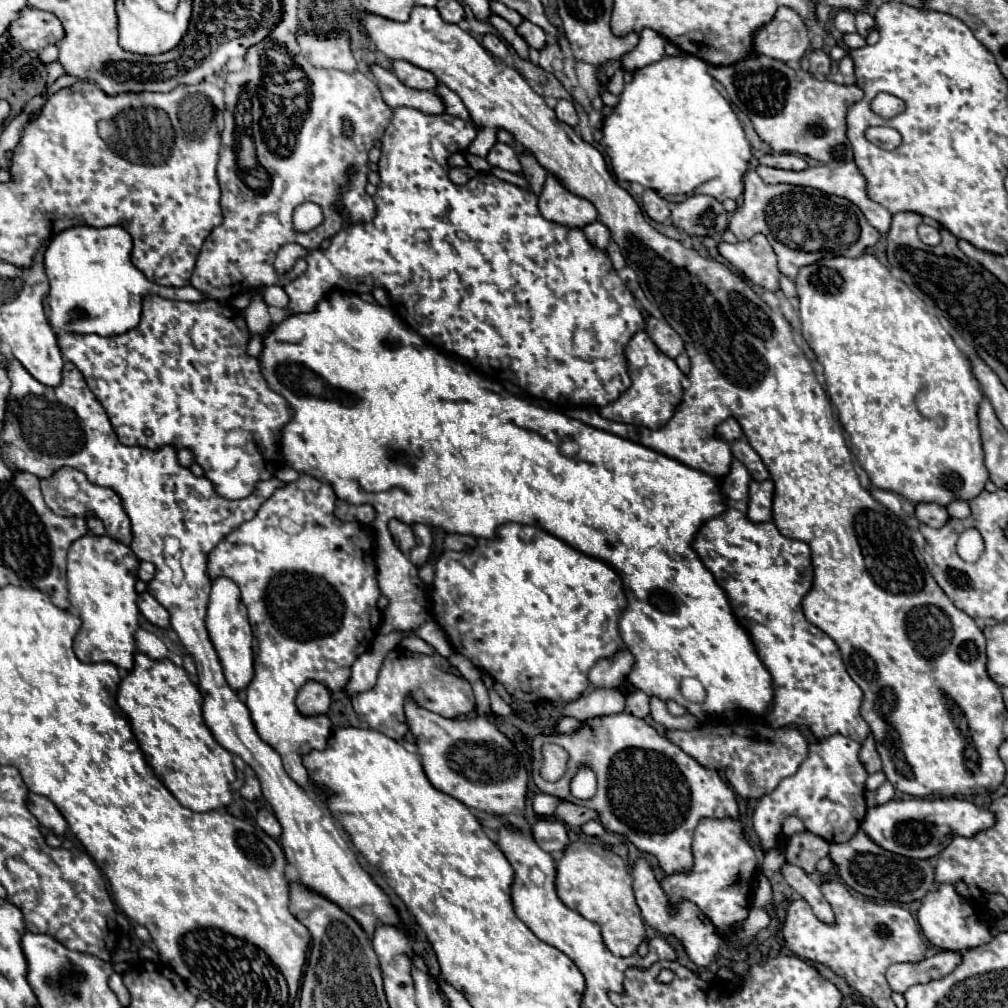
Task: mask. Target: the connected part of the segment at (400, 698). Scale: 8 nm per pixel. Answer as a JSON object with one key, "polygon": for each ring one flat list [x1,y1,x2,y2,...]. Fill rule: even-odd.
{"polygon":[[394,650,382,664,382,670,378,674,378,682,374,688,360,692,352,698,354,712,374,730,384,732,386,736,402,742,408,734,408,724,404,716,404,702,406,698,412,698,420,708,426,708,434,714,446,716,446,718,458,718,466,716,476,710,474,692,470,684,460,674,450,674,444,668,438,668,432,658,424,654,412,654,404,650]]}

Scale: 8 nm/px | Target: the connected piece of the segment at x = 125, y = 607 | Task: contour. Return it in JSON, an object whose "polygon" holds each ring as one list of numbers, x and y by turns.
{"polygon":[[86,534,70,546,66,580,70,594,69,611,82,620,82,628,74,638,74,652,80,662,108,662,130,670,134,666,134,632,138,630,136,606,136,570,138,558,122,542,110,536]]}

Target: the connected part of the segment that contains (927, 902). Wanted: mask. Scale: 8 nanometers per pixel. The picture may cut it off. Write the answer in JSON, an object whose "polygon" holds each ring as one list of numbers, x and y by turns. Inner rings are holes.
{"polygon":[[944,884,940,886,940,890,928,892,922,898,922,906,918,908,918,924,924,932,924,936,940,950,956,950,956,952,964,952,968,948,974,946,982,946,986,942,992,940,990,928,982,922,982,912,980,908,976,908,972,902,968,902,966,898,962,898,954,886]]}

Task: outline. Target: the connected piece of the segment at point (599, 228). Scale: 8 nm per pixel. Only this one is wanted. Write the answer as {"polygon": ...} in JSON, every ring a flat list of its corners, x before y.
{"polygon":[[594,222,594,224,584,226,584,232,586,232,586,238,590,240,590,244,594,244,596,248,606,250,606,246,610,242,610,232,602,222]]}

